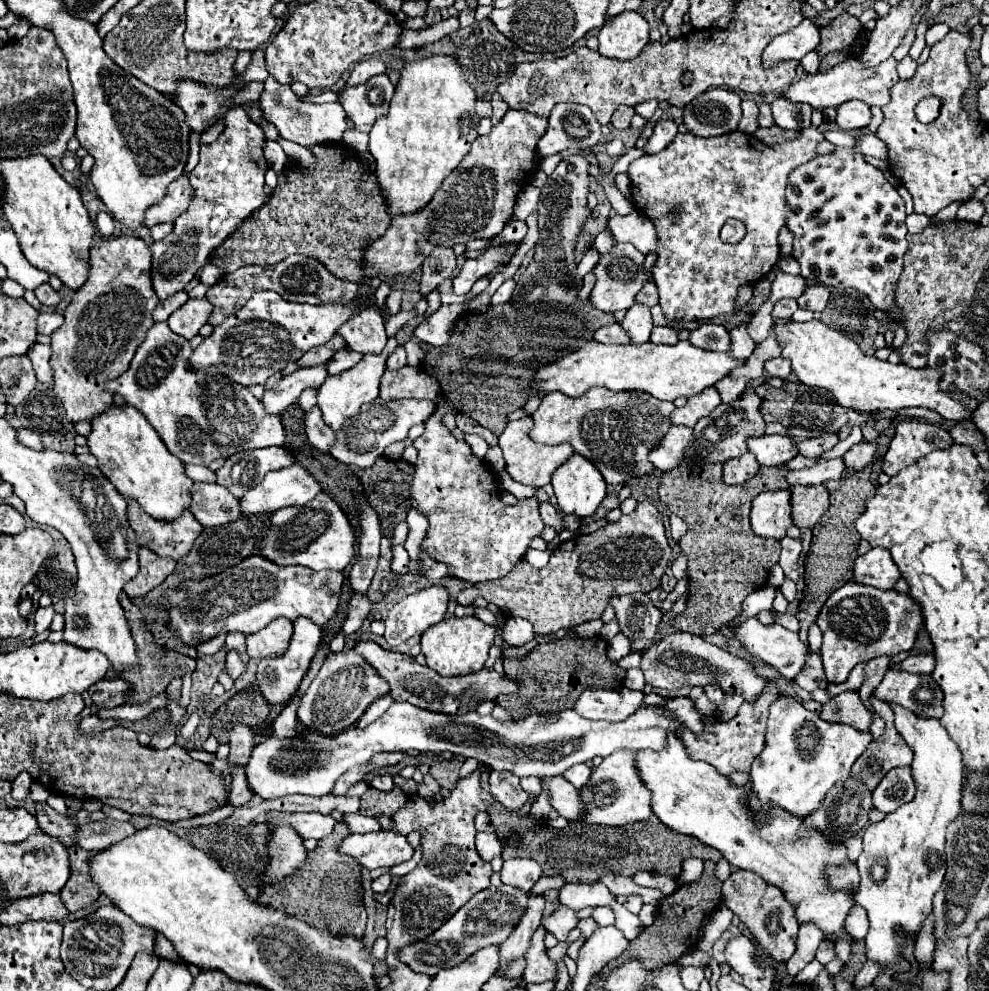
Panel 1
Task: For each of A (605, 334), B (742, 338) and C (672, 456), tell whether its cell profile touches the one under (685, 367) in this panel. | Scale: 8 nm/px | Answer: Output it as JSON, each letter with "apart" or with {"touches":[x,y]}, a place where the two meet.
{"A":{"touches":[610,343]},"B":{"touches":[735,357]},"C":"apart"}

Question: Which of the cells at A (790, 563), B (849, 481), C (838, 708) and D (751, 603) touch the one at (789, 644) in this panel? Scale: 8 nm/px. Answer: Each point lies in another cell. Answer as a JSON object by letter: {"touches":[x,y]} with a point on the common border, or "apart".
{"A":"apart","B":{"touches":[801,637]},"C":"apart","D":{"touches":[743,622]}}

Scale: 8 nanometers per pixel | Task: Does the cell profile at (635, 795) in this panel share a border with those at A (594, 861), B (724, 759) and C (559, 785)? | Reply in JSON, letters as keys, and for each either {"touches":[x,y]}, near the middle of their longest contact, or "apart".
{"A":{"touches":[612,825]},"B":"apart","C":{"touches":[581,804]}}

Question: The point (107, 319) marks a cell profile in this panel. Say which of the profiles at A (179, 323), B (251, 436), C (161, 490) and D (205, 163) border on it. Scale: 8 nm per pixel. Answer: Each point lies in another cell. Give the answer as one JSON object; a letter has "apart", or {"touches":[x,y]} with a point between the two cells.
{"A":"apart","B":{"touches":[130,362]},"C":{"touches":[101,412]},"D":{"touches":[151,274]}}

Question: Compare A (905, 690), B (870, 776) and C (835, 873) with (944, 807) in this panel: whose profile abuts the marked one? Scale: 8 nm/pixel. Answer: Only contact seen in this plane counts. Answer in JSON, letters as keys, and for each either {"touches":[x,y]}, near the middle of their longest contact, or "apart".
{"A":{"touches":[915,712]},"B":{"touches":[901,736]},"C":{"touches":[860,876]}}

